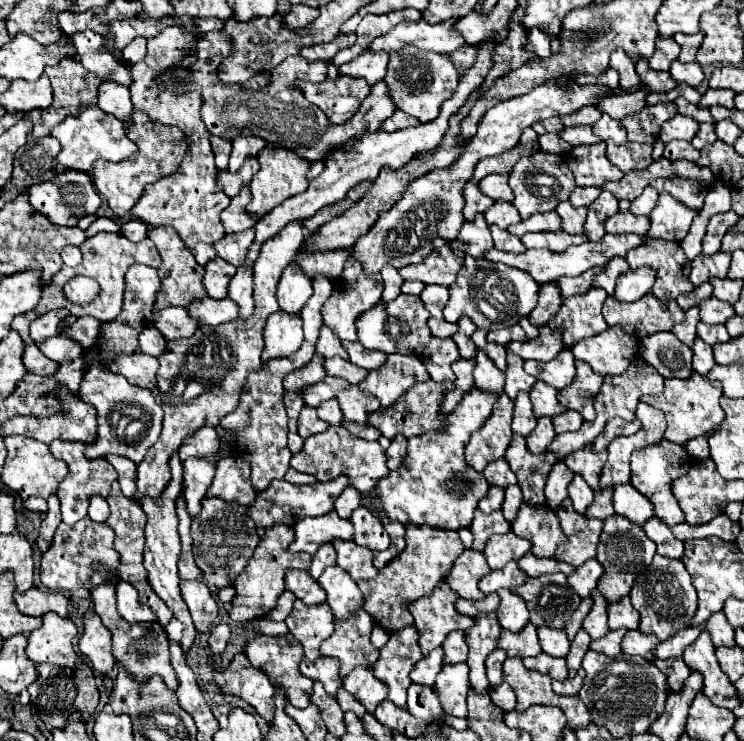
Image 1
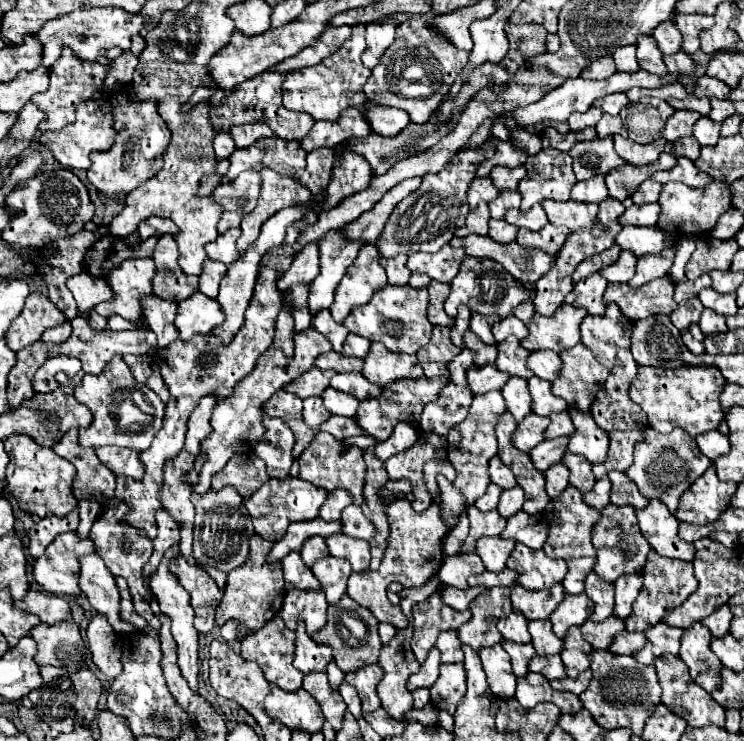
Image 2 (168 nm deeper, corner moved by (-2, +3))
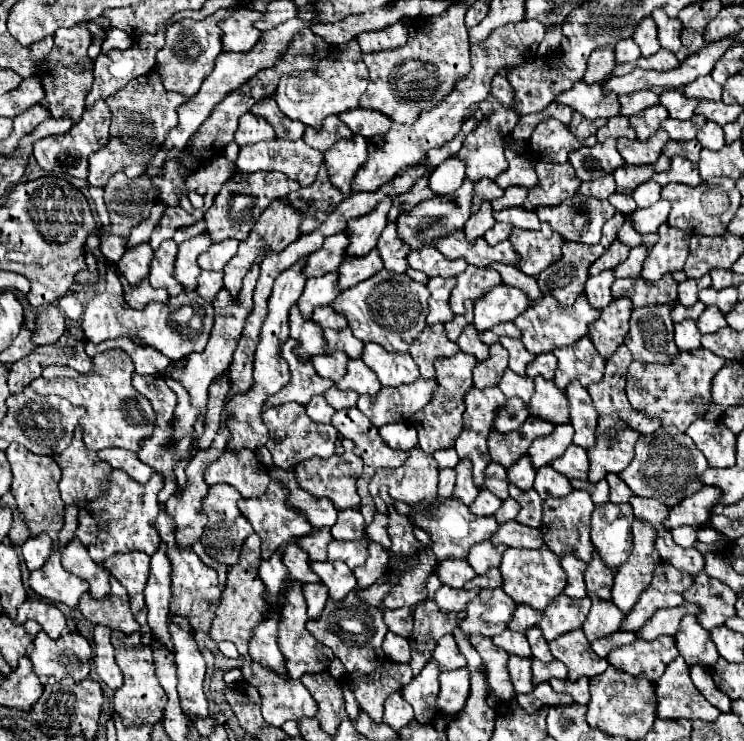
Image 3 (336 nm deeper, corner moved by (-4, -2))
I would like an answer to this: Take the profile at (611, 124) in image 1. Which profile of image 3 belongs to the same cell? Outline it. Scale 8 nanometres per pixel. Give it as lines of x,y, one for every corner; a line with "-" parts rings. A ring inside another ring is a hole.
625,116
609,118
607,124
597,130
597,140
599,140
599,142
603,142
603,140
607,140
607,138
619,138
619,136
635,138
635,132
633,132
633,128
629,126
629,120
627,120

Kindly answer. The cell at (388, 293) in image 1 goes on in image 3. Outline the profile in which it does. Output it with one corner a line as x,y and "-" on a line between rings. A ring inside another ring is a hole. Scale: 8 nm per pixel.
387,224
383,234
379,236
377,250
379,250
387,270
391,270
395,274
405,274
407,272
407,268
409,268
407,266
407,254
409,254
411,248
397,236
395,224

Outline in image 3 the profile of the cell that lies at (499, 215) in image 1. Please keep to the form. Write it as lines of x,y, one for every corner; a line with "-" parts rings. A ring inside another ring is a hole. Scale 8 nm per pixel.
511,186
505,190
503,198
495,200
493,202
493,212
501,212
505,208
513,208
513,206
523,206
527,198
527,190
525,188
519,188
519,186

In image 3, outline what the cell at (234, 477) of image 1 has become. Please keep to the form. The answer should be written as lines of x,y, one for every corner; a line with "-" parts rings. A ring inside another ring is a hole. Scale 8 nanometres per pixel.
239,450
237,454
225,452
217,462
213,462
205,470
205,482
209,486
225,482
235,486
243,498
255,498
265,492
271,476
253,450

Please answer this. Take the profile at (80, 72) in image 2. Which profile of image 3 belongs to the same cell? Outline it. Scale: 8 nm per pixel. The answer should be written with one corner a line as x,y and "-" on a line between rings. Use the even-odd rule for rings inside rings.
81,22
73,28
59,28
55,32
55,48
39,72
45,88
45,98
40,104
51,112
53,118
71,118
71,122
77,124
85,110
85,96
93,84
93,62
87,58
89,44
91,36
87,32
87,22

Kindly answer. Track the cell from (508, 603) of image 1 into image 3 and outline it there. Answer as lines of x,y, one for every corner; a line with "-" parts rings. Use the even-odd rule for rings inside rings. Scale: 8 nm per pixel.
503,630
503,634
493,638
495,646
503,648
509,654
517,654
517,656
531,656
531,648
527,642
527,636
521,632
513,632
513,630

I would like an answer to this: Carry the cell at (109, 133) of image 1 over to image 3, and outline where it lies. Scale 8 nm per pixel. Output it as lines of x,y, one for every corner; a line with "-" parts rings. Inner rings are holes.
103,100
95,102
93,108
87,108
81,116
81,122
75,124
69,132
57,134
57,136
47,136
33,146
33,156
39,162
39,166
53,174
53,176
75,176
75,178
87,178
89,174
89,164
87,158
91,152
97,152
99,148
107,146
109,142
109,124
111,124
111,114
109,108

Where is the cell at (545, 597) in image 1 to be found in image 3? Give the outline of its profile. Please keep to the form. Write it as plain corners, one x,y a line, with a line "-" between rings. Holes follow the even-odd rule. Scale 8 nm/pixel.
517,606
511,622
507,624
511,630
515,632
525,632
527,628
535,626
539,622
539,618
543,616
543,612
539,610
531,610
531,606

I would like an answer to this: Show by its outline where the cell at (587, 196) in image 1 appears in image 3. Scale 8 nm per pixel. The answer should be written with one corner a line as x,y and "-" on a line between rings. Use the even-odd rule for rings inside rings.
607,174
605,178
583,182
581,188
577,190
577,194
593,196
593,198
599,198
599,200
607,200
613,192
615,192
615,178
611,174

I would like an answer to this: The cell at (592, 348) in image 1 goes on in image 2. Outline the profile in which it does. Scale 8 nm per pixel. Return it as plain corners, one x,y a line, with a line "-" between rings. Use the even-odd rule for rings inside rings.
613,303
607,305
603,317
587,315
581,323
581,341
595,353
597,361
607,369
613,367
619,349
629,349
633,323

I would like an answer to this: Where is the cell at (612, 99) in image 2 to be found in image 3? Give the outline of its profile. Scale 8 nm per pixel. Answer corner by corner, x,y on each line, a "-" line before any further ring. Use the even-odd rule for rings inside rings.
577,82
571,90
563,92
559,98
555,98
555,102
571,106
573,110
581,112
589,120
619,116
617,94
607,94
605,96
601,84

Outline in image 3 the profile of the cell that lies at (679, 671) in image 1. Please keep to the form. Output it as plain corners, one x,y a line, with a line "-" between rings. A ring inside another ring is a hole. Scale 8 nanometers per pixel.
681,656
667,664
663,678
655,682
657,716
659,718
689,718
713,722
719,718
719,710
705,700
705,696
693,686
689,678
689,666

